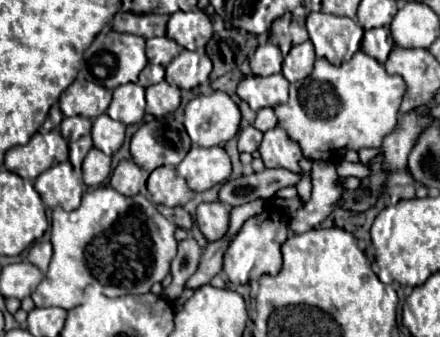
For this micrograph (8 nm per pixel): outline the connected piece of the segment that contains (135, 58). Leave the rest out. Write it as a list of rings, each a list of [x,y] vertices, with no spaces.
[[[110,31],[108,37],[112,39],[108,45],[108,51],[114,55],[116,65],[112,67],[108,77],[102,81],[102,85],[108,89],[116,89],[118,85],[138,83],[138,75],[148,63],[144,53],[146,41],[138,35],[116,33],[116,31]]]

